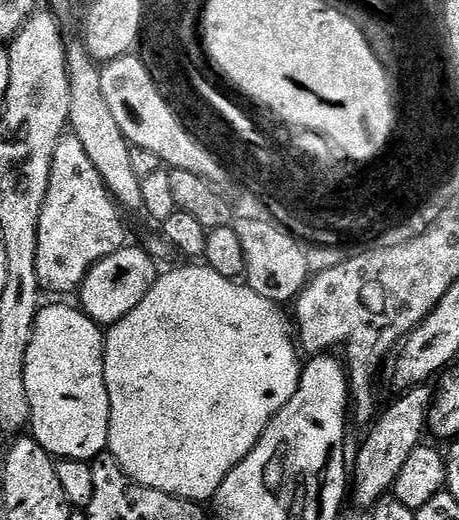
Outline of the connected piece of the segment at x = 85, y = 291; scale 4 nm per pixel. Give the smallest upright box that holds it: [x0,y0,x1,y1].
[79,246,159,326]

